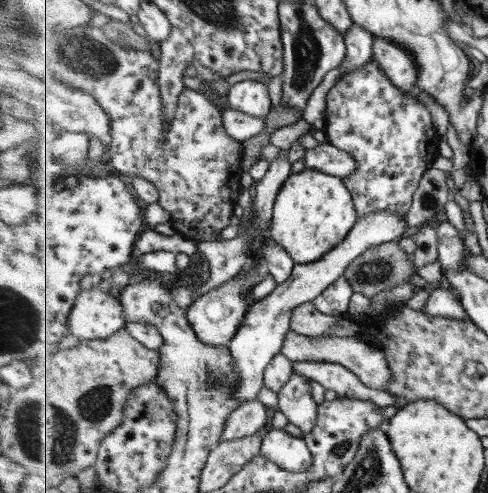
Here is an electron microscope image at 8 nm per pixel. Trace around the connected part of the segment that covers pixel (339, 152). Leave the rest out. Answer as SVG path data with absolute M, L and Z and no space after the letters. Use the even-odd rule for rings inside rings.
M327 141L307 149L304 160L307 167L343 178L353 176L359 166L358 160L350 152Z

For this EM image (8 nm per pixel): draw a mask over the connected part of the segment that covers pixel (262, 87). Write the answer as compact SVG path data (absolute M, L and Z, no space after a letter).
M252 80L236 82L229 89L227 100L231 109L263 118L270 114L273 104L267 84Z

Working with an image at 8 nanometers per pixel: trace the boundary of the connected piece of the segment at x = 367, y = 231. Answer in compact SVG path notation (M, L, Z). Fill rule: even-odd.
M379 210L369 213L368 216L360 218L344 242L336 246L334 250L327 252L324 258L311 264L296 264L289 280L279 283L268 296L251 306L229 345L236 361L236 368L241 375L235 399L243 404L245 401L259 398L259 391L264 387L264 371L269 367L273 358L282 352L285 339L291 330L293 308L307 304L307 302L314 302L331 284L344 276L347 267L361 254L372 247L390 241L398 241L409 227L408 215L402 216L401 213L394 212L394 210Z

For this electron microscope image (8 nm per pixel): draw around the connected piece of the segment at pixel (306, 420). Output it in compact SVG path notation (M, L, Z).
M293 373L289 382L278 392L280 412L288 422L303 429L303 435L311 433L319 412L319 403L313 397L313 387L308 376Z

